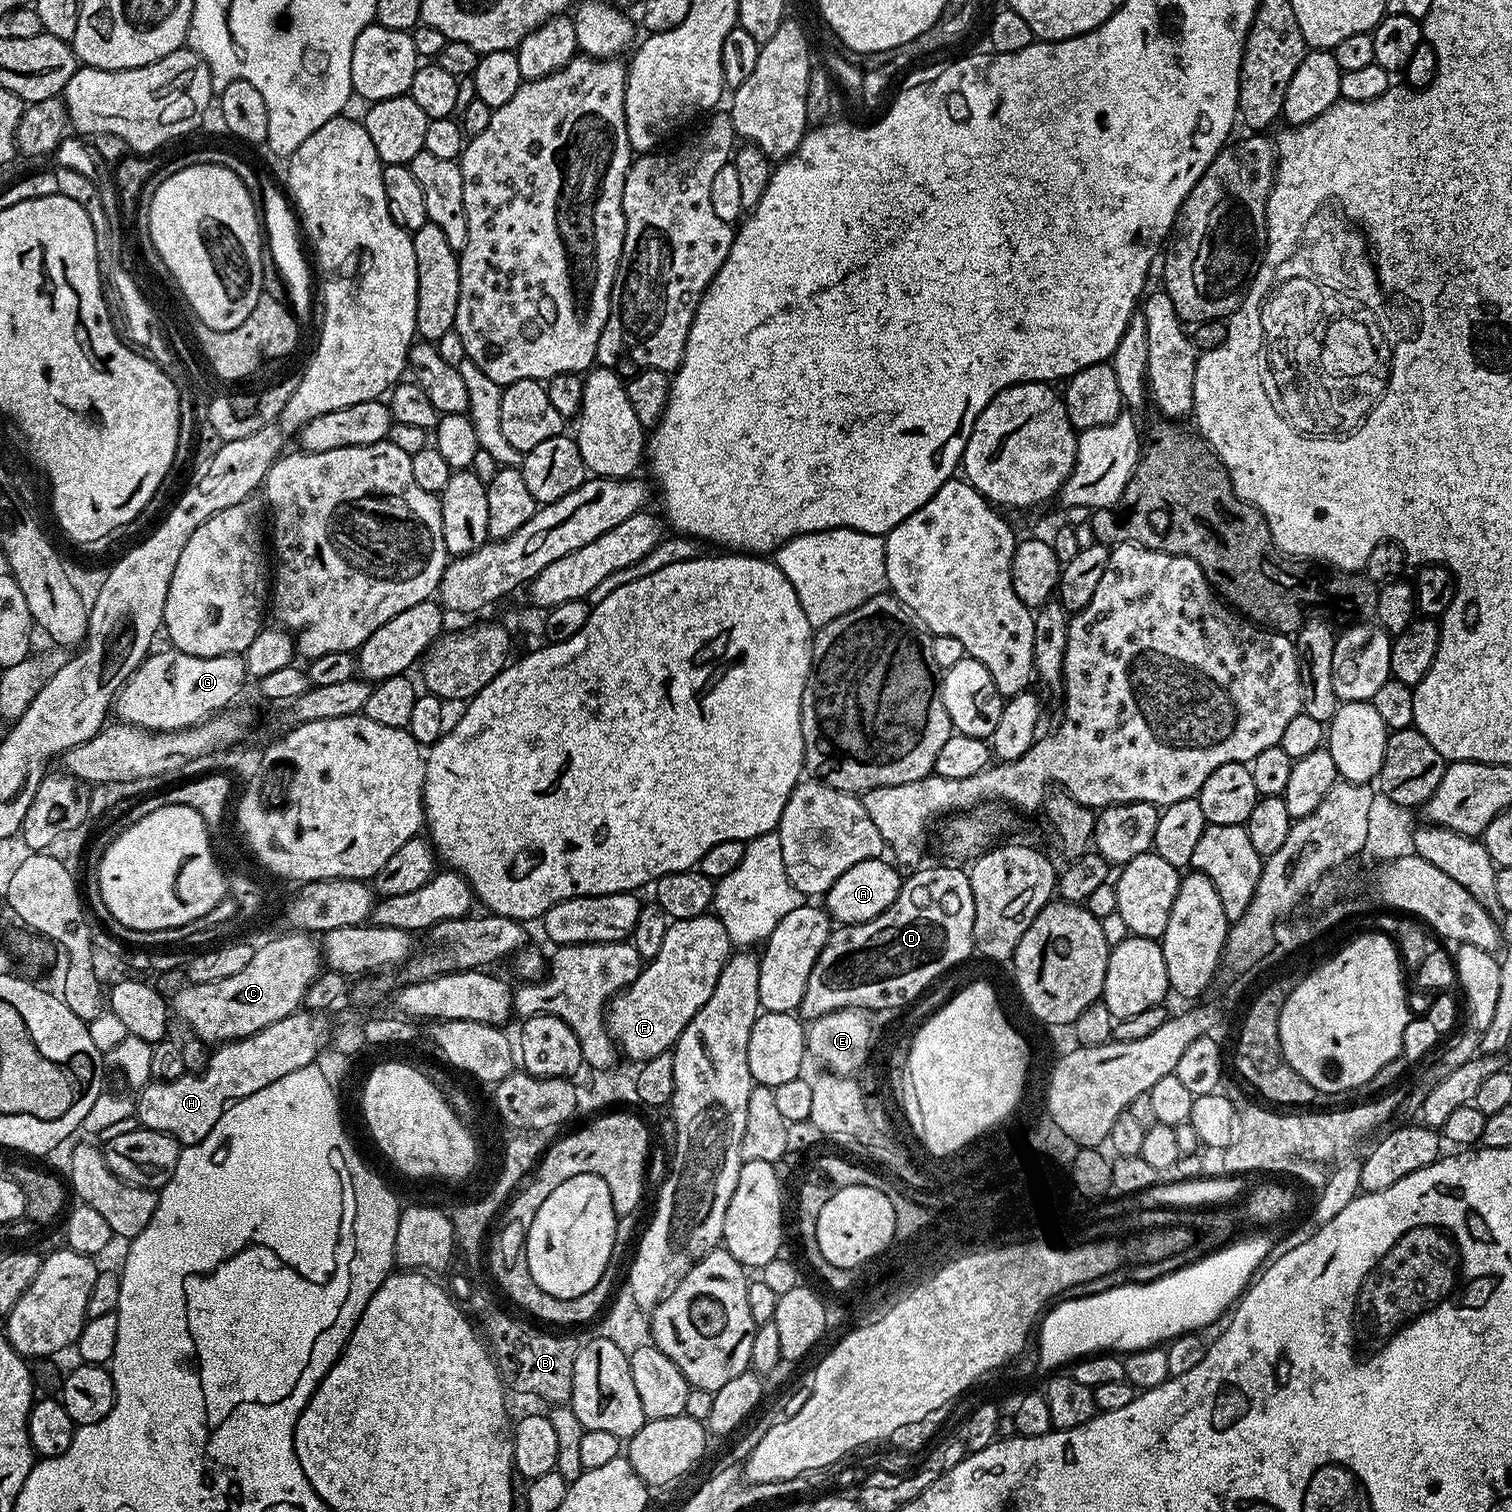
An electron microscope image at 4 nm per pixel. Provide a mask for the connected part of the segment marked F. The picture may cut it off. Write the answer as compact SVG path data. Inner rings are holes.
M715 914L672 920L666 930L666 938L662 938L662 950L658 950L654 960L645 963L638 978L627 990L613 996L612 1003L606 1009L608 1032L616 1041L619 1051L623 1055L625 1052L635 1062L643 1062L669 1051L690 1018L694 1018L694 1014L706 1006L710 994L714 994L714 986L718 986L718 974L722 974L722 966L726 966L733 951L734 945L726 934L726 926L722 926Z

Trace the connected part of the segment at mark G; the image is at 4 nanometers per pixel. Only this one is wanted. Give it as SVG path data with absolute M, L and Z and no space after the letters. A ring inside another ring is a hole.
M159 650L153 651L143 662L138 666L138 670L134 670L134 674L128 681L125 682L123 688L120 689L115 701L114 701L114 712L116 712L121 721L125 724L136 724L140 728L148 728L152 732L177 732L183 728L193 728L195 724L200 724L203 720L208 719L209 716L227 709L228 704L240 691L244 688L244 683L250 680L248 671L246 670L246 662L244 661L243 655L231 652L230 654L222 654L221 656L191 656L185 652L178 652L175 650L167 650L168 652L159 652Z

